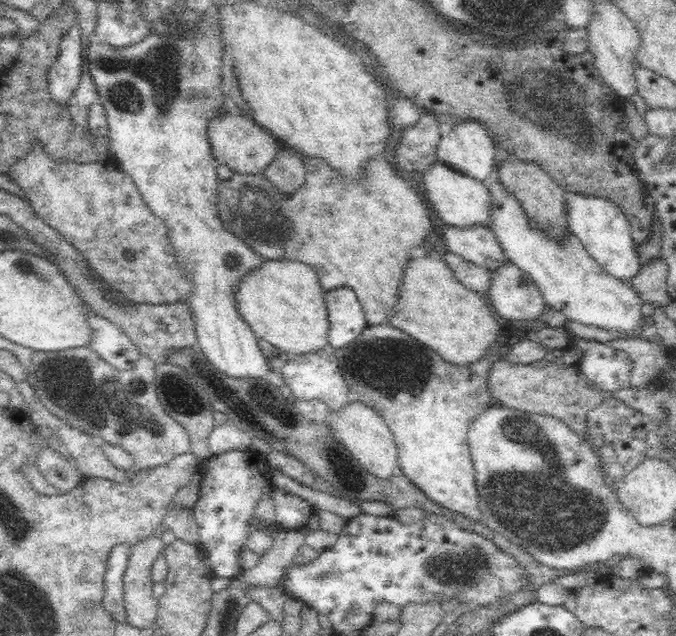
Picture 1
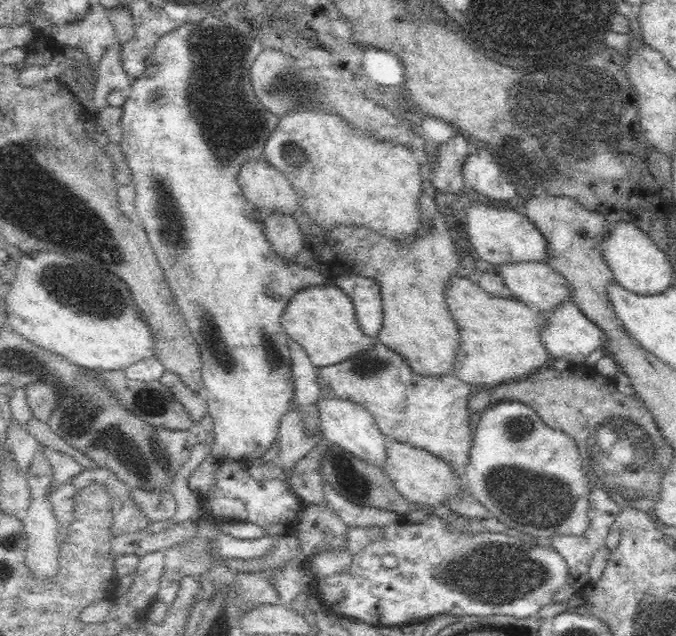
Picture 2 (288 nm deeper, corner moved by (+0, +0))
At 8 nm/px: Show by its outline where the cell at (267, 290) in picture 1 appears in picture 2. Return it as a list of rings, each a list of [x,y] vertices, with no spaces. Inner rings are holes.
[[[320,284],[308,288],[304,286],[290,298],[284,312],[286,314],[282,318],[282,326],[286,336],[294,338],[306,350],[310,362],[316,368],[334,366],[338,362],[354,358],[354,354],[372,348],[380,340],[380,336],[370,336],[368,332],[360,330],[352,298],[334,284]]]

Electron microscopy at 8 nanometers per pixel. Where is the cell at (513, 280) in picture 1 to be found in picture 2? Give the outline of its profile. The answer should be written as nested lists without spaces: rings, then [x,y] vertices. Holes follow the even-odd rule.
[[[564,302],[560,304],[556,310],[546,314],[546,320],[550,322],[544,330],[542,330],[542,344],[544,348],[554,356],[554,358],[564,358],[570,362],[584,362],[586,356],[590,356],[596,350],[606,352],[606,344],[608,344],[608,334],[604,332],[604,328],[596,326],[590,318],[584,316],[584,310],[580,310],[574,302]]]

